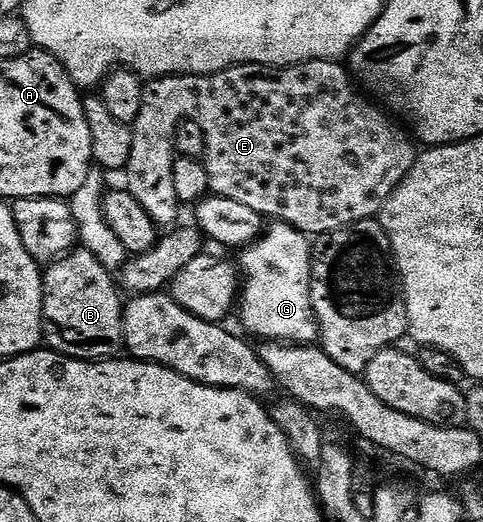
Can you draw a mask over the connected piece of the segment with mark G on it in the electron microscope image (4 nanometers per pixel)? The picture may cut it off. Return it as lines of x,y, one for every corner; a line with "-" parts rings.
278,220
272,221
264,229
261,237
249,246
242,247
240,258
237,258
237,269
241,275
241,289
237,299
237,315
243,321
243,326
248,330
248,335
256,334
259,340
270,340
273,342
290,342
292,344
311,344
319,337
319,325
315,322
315,313
311,307
311,256
313,253
313,242
308,235
301,233
297,228
288,226
287,223

